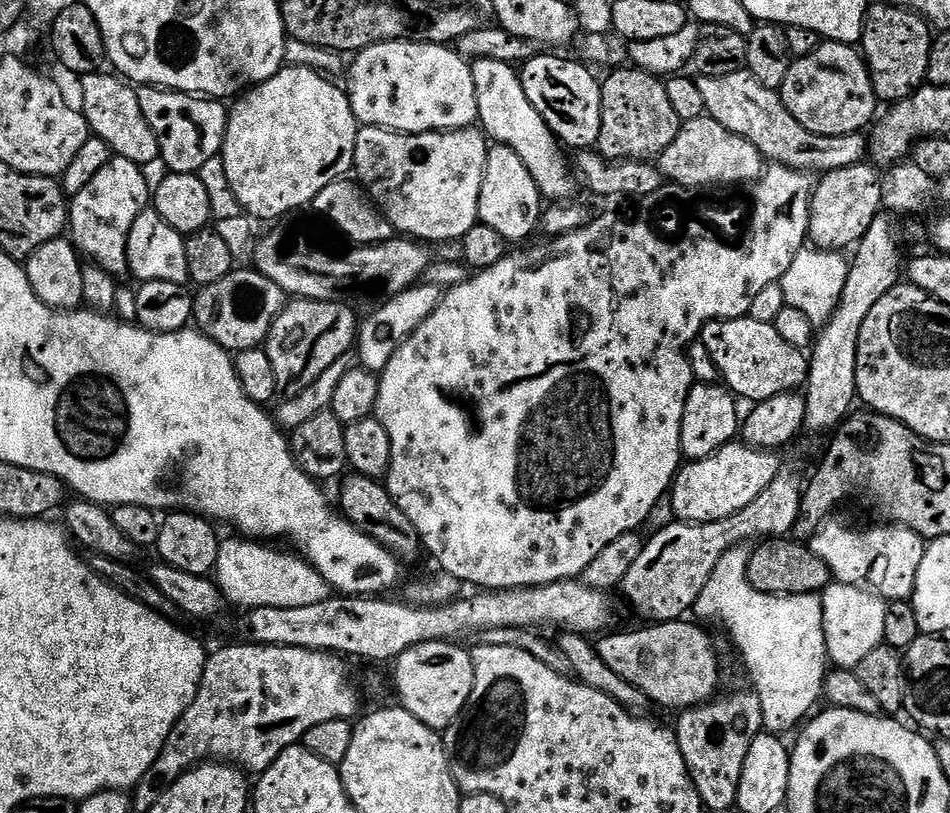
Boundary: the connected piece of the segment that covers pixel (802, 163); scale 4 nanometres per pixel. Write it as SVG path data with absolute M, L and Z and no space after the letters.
M745 70L726 74L722 78L696 76L698 90L706 102L706 113L717 120L726 130L746 138L765 161L773 164L785 164L788 168L801 168L806 172L823 174L830 166L830 136L810 134L782 102L779 91L762 86L758 78Z

